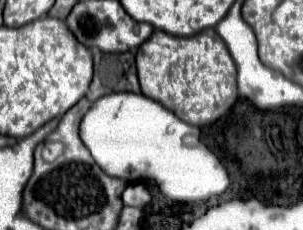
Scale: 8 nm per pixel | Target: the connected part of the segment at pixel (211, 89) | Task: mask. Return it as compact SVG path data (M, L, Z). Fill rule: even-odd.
M156 30L136 54L142 94L164 104L170 112L194 126L208 126L222 118L238 100L236 64L216 30L180 38Z

